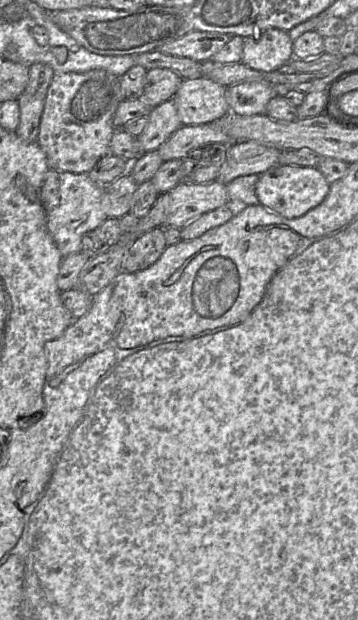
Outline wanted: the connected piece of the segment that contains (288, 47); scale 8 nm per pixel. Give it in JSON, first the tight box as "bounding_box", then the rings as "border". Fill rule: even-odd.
{"bounding_box":[242,28,293,71],"border":[[[269,28],[244,38],[242,63],[253,70],[276,71],[293,57],[293,41],[285,30]]]}

